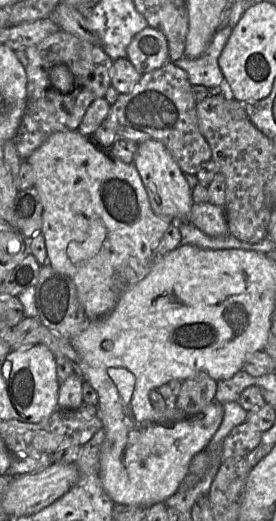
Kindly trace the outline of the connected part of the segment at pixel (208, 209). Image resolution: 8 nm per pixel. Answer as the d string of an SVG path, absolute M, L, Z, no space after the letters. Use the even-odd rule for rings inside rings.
M211 202L194 203L188 221L208 236L221 237L229 234L223 206Z

